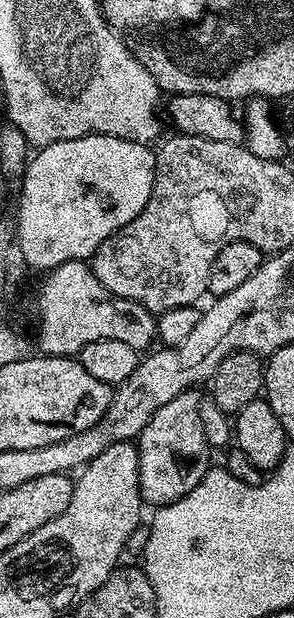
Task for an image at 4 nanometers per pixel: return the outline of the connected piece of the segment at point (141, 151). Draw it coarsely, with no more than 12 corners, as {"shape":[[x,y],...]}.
{"shape":[[153,147],[39,148],[16,240],[34,268],[89,261],[148,202]]}

